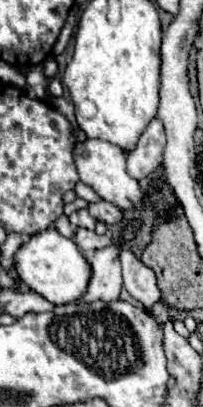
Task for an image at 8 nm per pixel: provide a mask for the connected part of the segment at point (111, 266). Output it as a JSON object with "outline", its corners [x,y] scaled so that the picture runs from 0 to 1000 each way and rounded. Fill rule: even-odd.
{"outline":[[[547,597],[537,607],[438,617],[389,607],[389,617],[458,656],[458,681],[448,681],[448,695],[438,695],[438,710],[409,740],[458,744],[478,735],[507,735],[507,740],[586,735],[586,715],[606,705],[596,646],[586,646],[596,602]]]}

